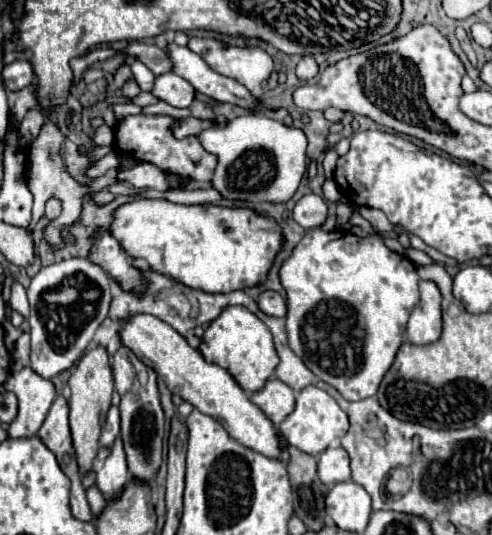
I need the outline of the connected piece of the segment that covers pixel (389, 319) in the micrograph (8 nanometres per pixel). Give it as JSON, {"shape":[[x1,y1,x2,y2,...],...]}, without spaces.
{"shape":[[317,228,307,230,293,254,285,260,279,276,287,290,289,348,317,378,337,388,345,400,375,396,383,374,395,362,399,346,407,342,405,326,419,302,417,266,407,256,391,252,377,236,359,238,351,232,325,232]]}

